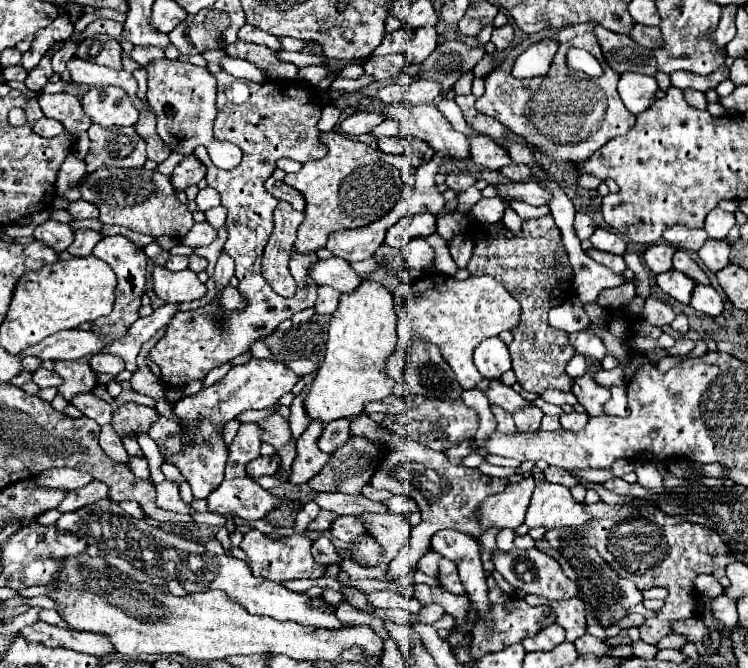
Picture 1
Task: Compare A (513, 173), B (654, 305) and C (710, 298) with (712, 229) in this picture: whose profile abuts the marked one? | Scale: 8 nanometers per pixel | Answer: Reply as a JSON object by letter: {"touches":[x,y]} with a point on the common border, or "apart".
{"A":"apart","B":"apart","C":"apart"}

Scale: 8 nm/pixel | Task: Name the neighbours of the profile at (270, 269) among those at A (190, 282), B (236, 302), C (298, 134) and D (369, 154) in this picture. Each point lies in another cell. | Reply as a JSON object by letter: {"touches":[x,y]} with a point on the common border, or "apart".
{"A":"apart","B":"apart","C":{"touches":[288,263]},"D":{"touches":[297,230]}}

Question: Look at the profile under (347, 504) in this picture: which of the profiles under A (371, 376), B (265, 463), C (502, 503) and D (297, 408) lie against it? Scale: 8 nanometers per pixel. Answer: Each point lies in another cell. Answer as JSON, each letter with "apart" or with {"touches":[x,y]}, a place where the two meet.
{"A":"apart","B":"apart","C":"apart","D":"apart"}

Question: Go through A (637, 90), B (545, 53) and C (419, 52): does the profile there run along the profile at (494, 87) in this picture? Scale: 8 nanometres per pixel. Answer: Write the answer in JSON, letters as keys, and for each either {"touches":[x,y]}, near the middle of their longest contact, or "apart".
{"A":{"touches":[622,100]},"B":{"touches":[540,76]},"C":"apart"}

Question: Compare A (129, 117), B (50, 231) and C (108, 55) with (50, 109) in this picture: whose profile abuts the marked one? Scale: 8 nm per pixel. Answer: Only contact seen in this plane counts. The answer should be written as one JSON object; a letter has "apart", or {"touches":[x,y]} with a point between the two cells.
{"A":{"touches":[85,113]},"B":"apart","C":"apart"}

